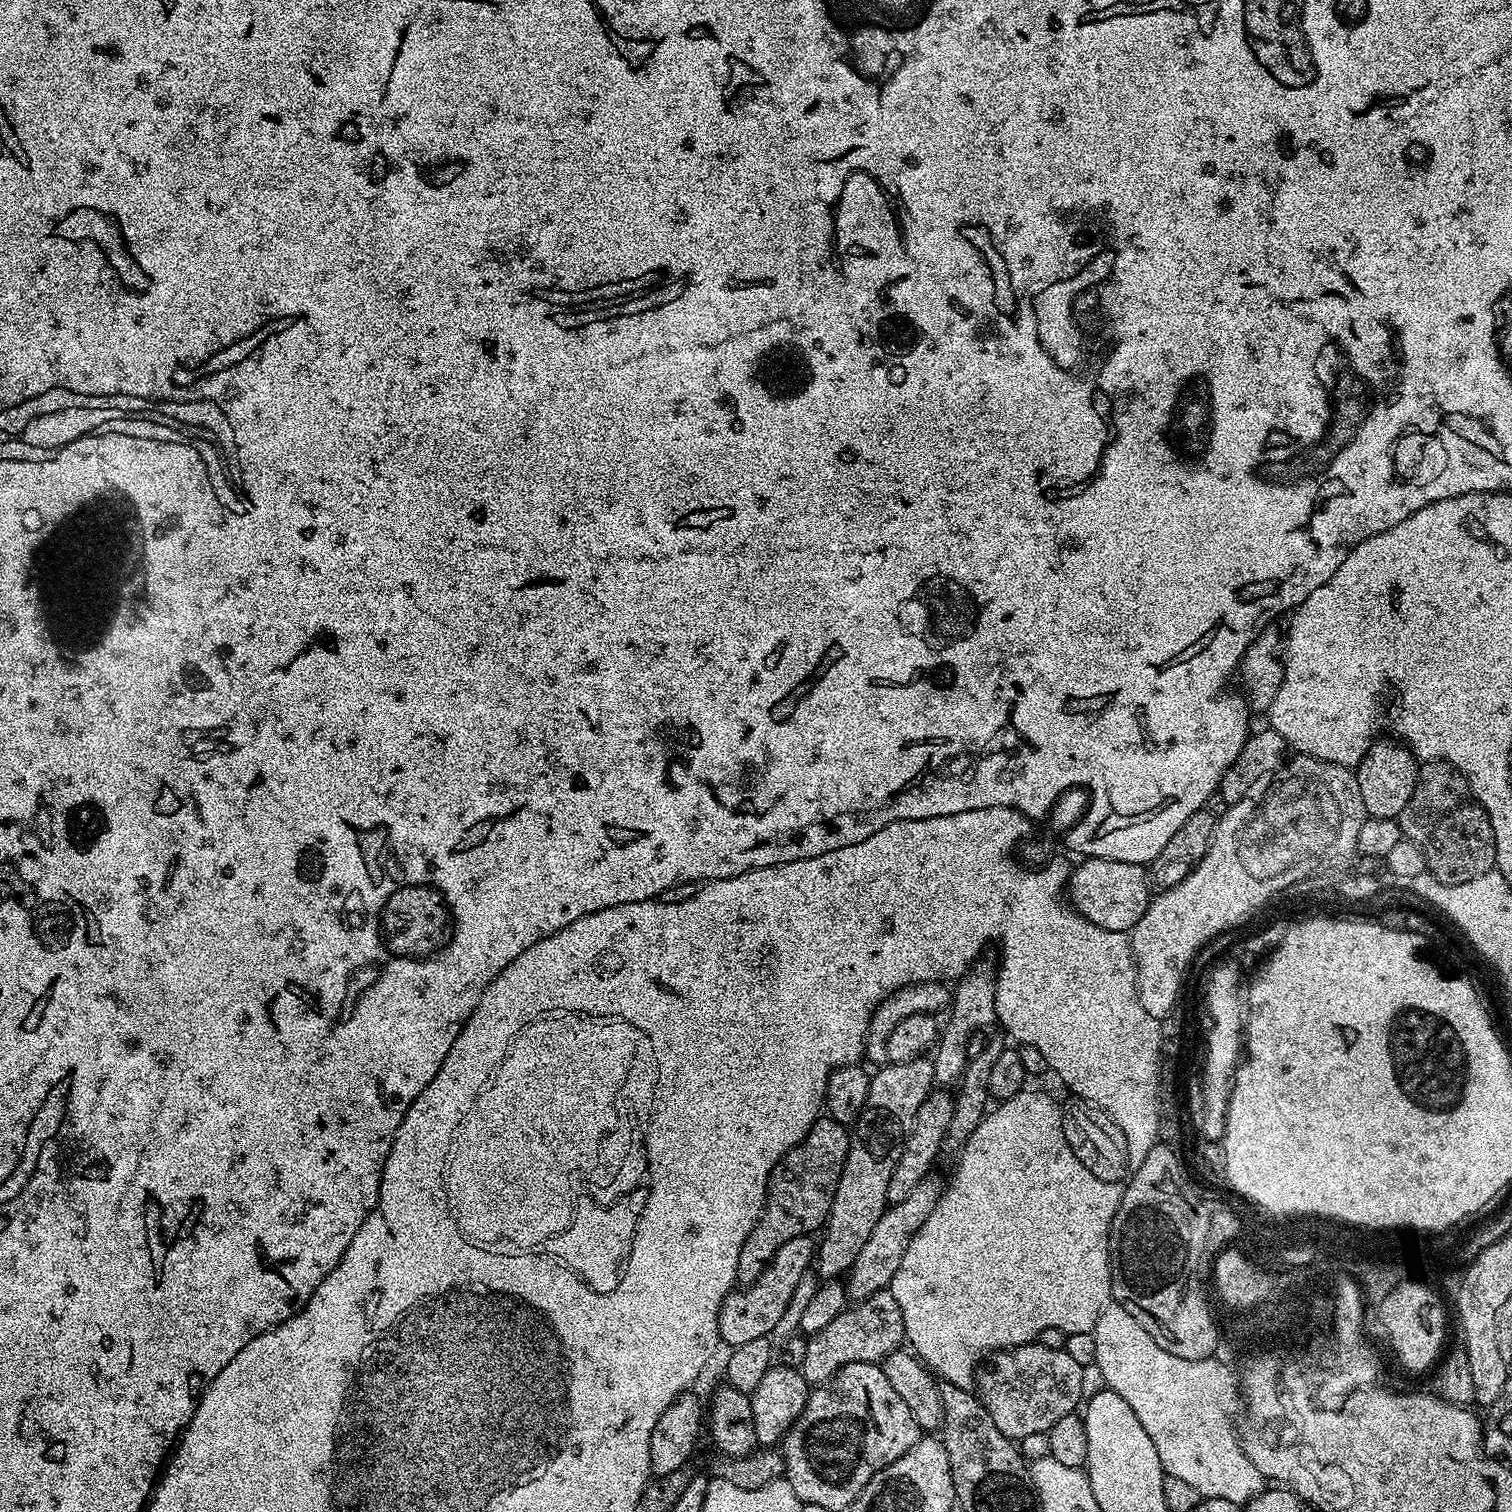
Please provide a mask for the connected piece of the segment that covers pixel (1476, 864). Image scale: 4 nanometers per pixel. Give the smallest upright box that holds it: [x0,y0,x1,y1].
[1398,760,1496,884]

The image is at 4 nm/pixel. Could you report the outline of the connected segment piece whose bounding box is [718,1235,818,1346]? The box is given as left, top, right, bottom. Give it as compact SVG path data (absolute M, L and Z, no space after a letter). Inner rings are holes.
M811 1235L790 1238L790 1242L777 1250L766 1270L753 1284L728 1293L720 1303L718 1313L718 1336L723 1343L725 1340L728 1346L735 1346L742 1342L754 1342L754 1338L768 1337L773 1327L778 1326L778 1318L782 1318L782 1314L786 1314L786 1306L790 1306L794 1286L798 1286L800 1279L809 1273L813 1265L818 1244L812 1239Z

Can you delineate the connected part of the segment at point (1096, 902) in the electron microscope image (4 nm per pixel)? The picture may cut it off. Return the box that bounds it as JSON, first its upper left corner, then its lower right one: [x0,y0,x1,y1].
[1066,856,1150,933]

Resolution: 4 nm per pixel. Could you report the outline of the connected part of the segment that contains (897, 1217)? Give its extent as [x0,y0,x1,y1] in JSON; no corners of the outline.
[846,1174,945,1301]

